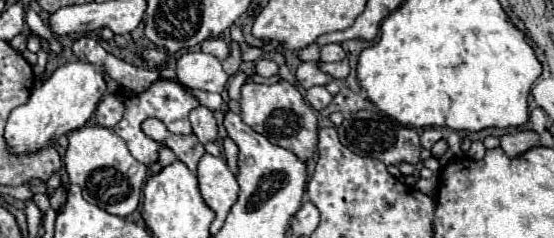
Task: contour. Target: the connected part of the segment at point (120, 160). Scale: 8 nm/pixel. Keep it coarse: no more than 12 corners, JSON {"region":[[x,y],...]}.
{"region":[[113,129],[69,133],[63,161],[89,203],[137,209],[147,167]]}

